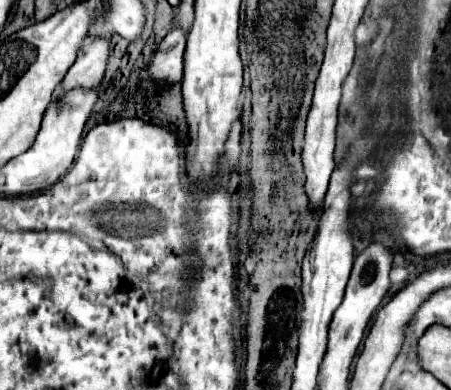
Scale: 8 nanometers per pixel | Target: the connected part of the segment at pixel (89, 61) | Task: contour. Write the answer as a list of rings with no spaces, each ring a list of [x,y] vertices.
[[[94,38],[88,46],[84,46],[76,62],[68,70],[58,96],[66,94],[76,86],[84,86],[84,88],[96,86],[96,82],[100,82],[106,72],[110,52],[112,52],[112,44],[108,38]]]

